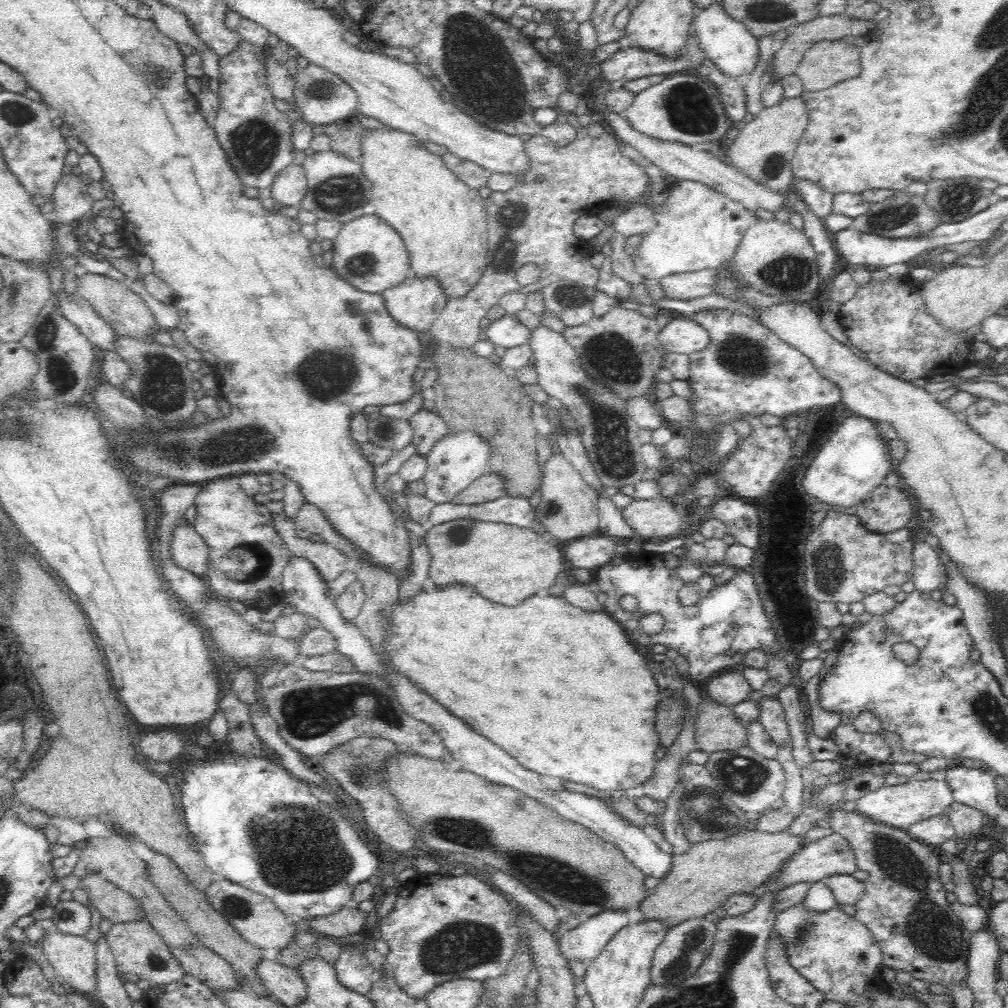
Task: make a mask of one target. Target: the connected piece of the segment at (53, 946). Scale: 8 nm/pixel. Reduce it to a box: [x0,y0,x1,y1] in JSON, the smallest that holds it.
[37,930,97,998]

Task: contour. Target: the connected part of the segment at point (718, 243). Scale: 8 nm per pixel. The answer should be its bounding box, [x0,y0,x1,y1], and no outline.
[613,181,756,281]

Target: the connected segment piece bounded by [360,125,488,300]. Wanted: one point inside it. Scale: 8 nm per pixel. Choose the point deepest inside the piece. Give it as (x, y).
(444, 223)

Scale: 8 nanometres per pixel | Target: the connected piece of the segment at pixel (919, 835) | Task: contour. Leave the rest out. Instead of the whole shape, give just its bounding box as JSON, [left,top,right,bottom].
[906,814,955,845]

